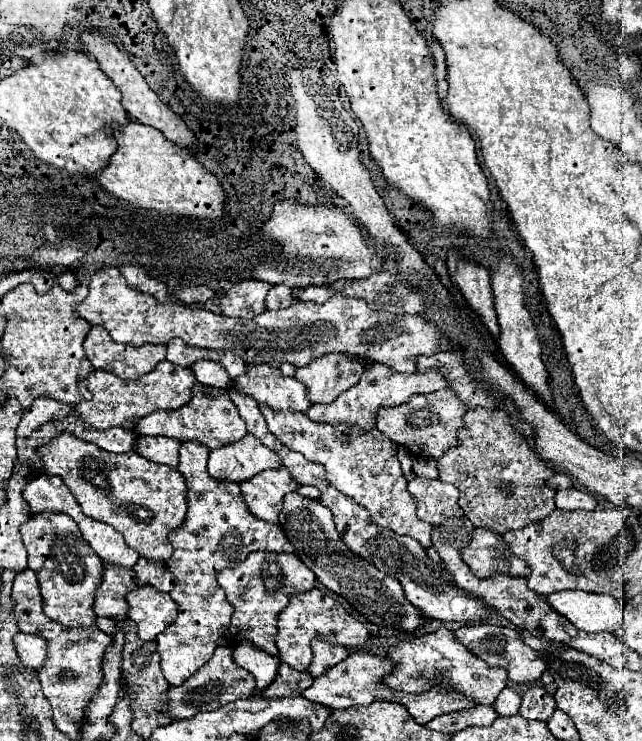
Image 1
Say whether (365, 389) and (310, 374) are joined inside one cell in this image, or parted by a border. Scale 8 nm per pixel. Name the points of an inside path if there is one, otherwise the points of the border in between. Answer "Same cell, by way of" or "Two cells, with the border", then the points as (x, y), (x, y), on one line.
Two cells, with the border (314, 404), (333, 403), (341, 393), (344, 393), (359, 382), (366, 368)

